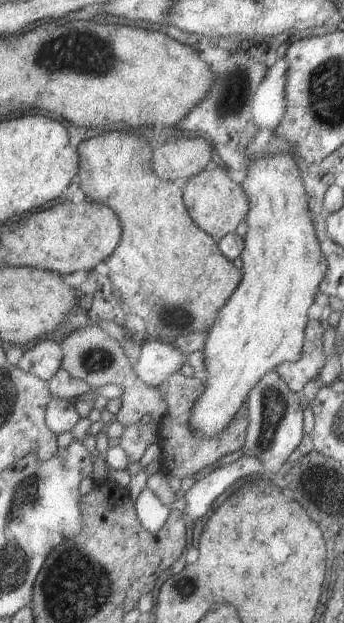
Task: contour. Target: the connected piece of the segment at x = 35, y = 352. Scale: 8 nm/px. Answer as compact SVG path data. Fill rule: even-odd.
M43 339L23 353L20 368L49 381L63 367L63 346L55 340Z

